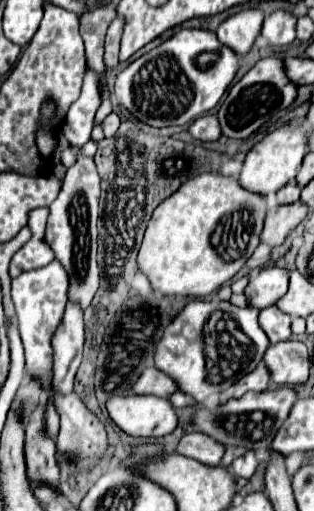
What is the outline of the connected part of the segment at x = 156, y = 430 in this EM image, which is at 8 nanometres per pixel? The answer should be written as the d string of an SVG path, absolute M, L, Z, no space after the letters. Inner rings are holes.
M110 396L106 410L120 430L138 438L162 438L178 424L170 400L158 396Z

